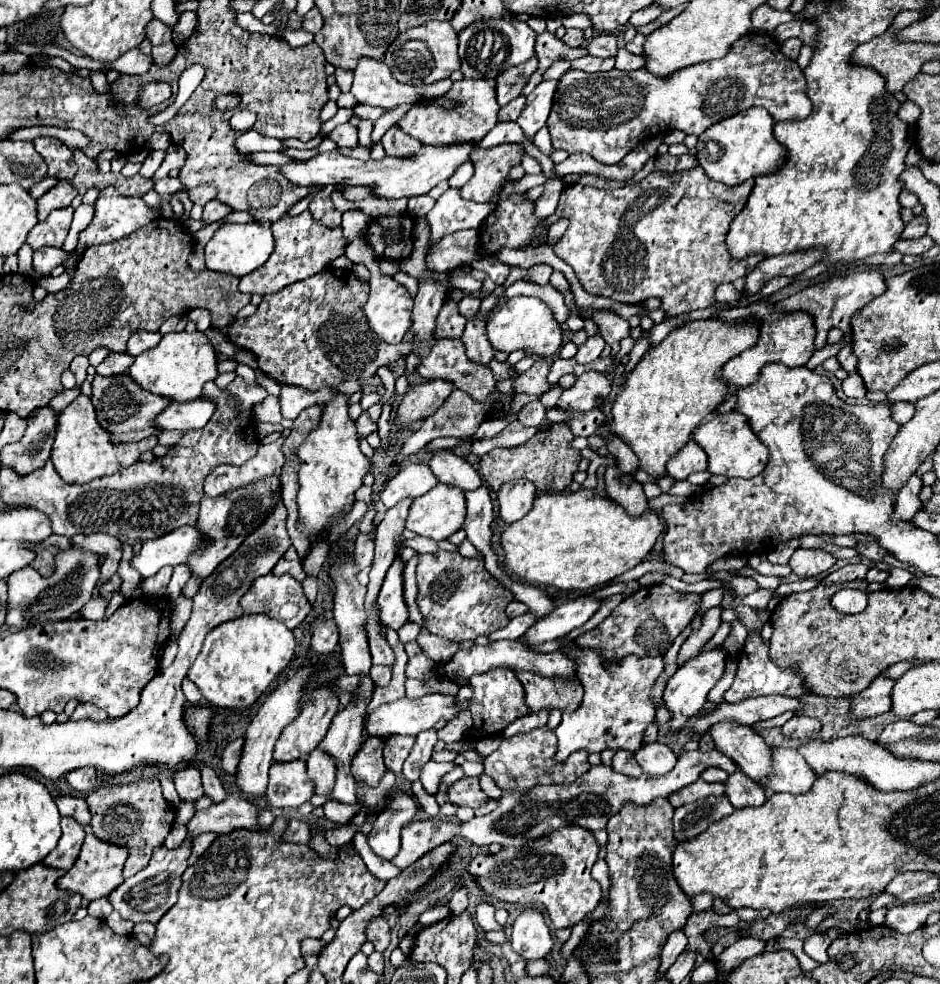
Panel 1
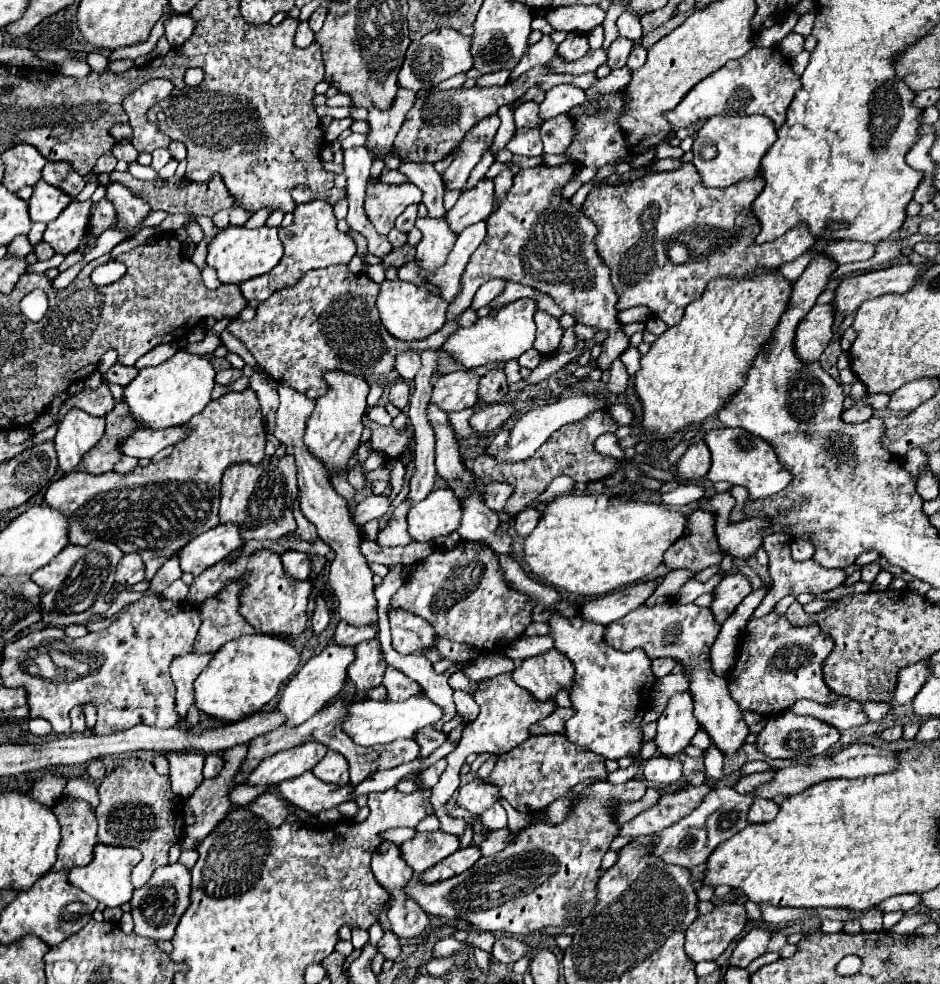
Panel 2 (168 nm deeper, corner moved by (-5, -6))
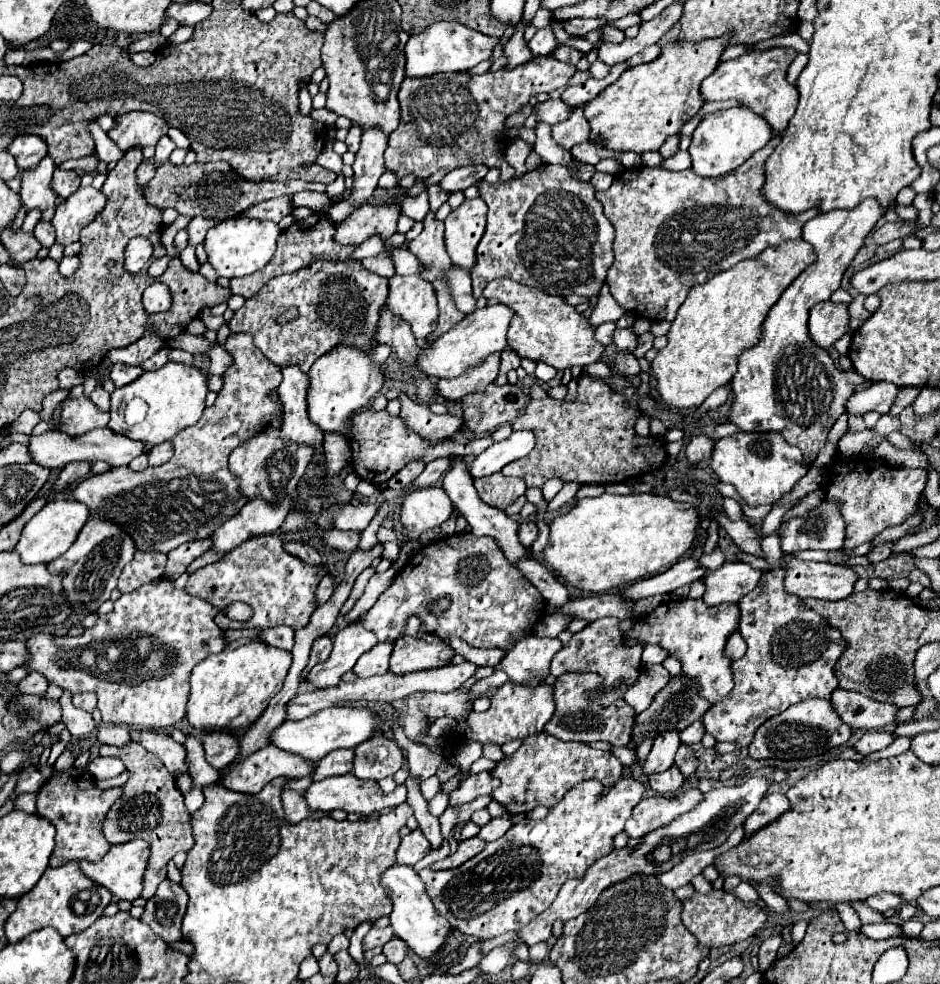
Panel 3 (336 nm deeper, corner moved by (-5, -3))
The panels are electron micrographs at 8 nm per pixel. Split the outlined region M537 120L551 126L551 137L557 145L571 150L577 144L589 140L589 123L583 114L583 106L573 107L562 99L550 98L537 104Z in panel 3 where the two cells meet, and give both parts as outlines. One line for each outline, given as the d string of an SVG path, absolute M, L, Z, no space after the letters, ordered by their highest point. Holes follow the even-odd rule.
M550 98L537 104L537 120L545 121L548 125L556 125L561 121L569 119L573 106L568 105L562 99Z
M583 106L573 107L569 119L551 126L551 137L557 145L571 150L577 144L589 140L589 123L583 114Z

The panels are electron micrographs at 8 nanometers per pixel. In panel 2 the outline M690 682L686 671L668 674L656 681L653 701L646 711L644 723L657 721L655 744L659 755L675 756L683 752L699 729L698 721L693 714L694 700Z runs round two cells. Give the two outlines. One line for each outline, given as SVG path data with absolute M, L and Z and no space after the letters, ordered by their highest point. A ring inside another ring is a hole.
M686 671L677 674L668 674L660 679L657 679L655 684L655 691L652 704L649 710L646 711L644 723L657 721L661 716L663 710L665 710L670 697L681 691L686 691L690 688L690 678Z
M691 688L670 697L668 705L657 719L655 744L659 755L675 756L691 743L699 729L693 709Z

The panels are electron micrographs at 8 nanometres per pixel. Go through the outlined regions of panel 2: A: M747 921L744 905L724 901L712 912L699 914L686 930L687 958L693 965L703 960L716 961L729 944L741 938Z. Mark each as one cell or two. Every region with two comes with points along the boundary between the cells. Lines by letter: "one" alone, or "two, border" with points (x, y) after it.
A: one

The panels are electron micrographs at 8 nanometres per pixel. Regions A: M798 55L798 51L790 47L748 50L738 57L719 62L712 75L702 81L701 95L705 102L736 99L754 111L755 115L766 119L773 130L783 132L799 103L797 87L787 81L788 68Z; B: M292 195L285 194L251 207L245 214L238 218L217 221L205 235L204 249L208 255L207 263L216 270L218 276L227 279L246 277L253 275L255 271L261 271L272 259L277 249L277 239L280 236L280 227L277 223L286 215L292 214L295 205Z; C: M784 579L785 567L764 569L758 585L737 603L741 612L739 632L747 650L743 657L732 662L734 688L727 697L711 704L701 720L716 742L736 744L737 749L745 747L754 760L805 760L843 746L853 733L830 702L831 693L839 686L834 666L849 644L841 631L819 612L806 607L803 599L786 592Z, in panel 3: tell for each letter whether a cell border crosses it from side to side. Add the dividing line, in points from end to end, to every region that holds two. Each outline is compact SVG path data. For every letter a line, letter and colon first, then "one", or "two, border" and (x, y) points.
A: one
B: two, border (241, 216), (267, 219), (276, 224)
C: two, border (829, 699), (813, 696), (791, 704), (768, 718), (755, 731), (746, 747)

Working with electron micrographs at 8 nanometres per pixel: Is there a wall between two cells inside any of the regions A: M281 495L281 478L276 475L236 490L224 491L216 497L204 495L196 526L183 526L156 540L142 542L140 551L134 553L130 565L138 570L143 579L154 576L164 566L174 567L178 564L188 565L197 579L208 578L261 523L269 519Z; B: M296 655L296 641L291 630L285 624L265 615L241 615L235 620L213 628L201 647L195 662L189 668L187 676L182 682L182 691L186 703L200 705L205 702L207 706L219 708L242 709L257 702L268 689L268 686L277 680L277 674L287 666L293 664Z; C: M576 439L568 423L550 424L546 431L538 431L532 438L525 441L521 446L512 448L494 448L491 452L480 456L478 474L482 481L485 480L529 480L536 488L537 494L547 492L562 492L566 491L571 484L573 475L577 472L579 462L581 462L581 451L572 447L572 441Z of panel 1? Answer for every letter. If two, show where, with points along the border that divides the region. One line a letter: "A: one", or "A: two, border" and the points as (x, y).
A: two, border (195, 526), (209, 538), (209, 542), (189, 557), (188, 564)
B: two, border (185, 677), (188, 677), (195, 684), (203, 701)
C: one

